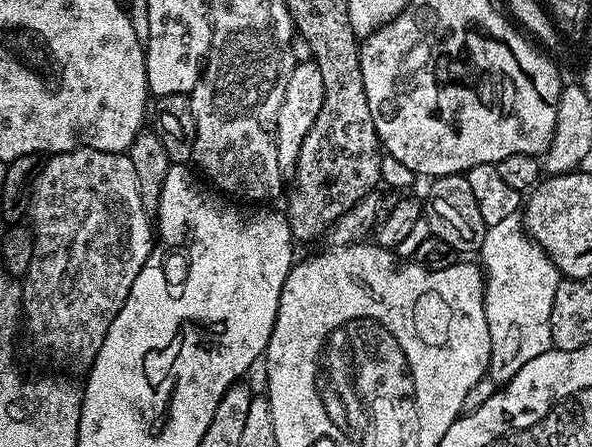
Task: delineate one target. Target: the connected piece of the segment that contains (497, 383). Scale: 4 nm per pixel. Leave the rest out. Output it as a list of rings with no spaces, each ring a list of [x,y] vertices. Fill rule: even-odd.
[[[521,214],[504,217],[497,225],[487,227],[486,236],[480,248],[480,266],[484,272],[484,317],[488,317],[490,334],[490,367],[486,375],[464,397],[463,412],[474,411],[488,397],[498,392],[532,357],[551,350],[552,305],[560,282],[558,267],[550,259],[522,222]]]

